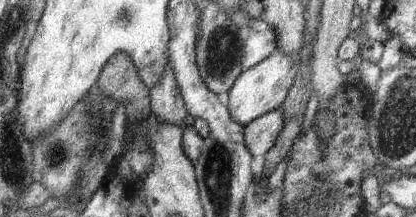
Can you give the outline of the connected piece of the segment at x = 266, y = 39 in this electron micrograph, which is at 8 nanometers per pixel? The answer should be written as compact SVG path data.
M250 19L250 24L242 33L243 49L241 65L244 71L267 59L278 46L274 29L265 20Z

